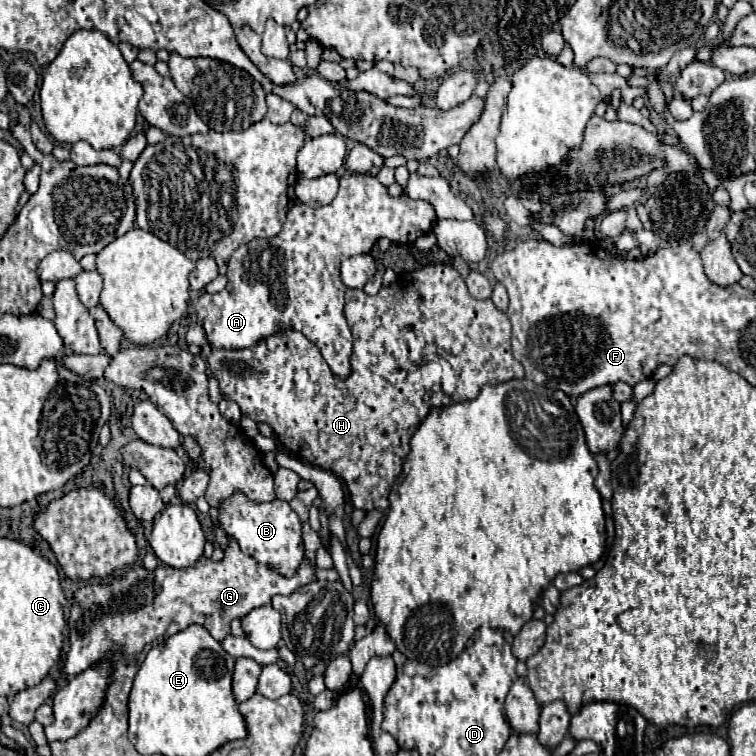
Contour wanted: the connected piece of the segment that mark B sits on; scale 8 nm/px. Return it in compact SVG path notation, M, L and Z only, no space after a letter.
M234 494L220 506L222 528L228 536L236 538L240 550L254 558L258 564L268 566L276 574L292 578L298 572L298 566L304 560L304 540L302 540L302 522L298 514L288 506L288 502L272 500L264 504L250 502L244 494Z

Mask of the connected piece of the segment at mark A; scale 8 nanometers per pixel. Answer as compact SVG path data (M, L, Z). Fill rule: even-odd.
M346 172L340 178L338 196L322 208L310 208L306 204L294 204L288 210L284 228L274 238L252 240L242 244L228 262L228 284L222 292L210 296L202 294L194 306L198 320L206 332L206 340L216 348L250 348L262 338L276 332L298 330L308 336L322 352L324 360L336 374L336 378L346 378L350 374L350 354L352 354L352 334L344 318L344 292L346 286L340 278L340 262L354 256L366 254L380 238L388 238L392 244L412 246L418 238L432 232L436 222L436 210L426 200L412 200L406 194L392 196L388 188L382 186L370 174Z

